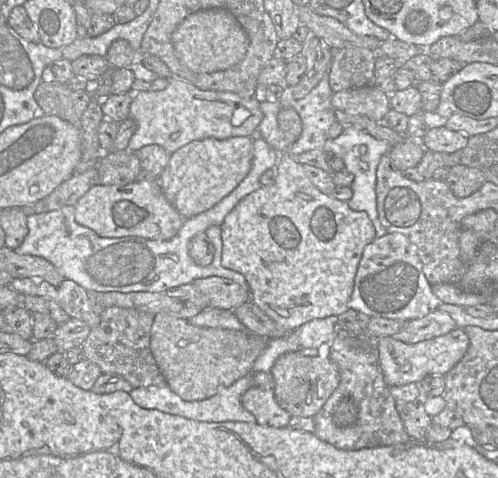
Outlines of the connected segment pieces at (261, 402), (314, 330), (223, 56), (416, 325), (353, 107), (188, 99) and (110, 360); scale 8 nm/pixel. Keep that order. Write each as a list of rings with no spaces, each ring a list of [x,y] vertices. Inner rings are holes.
[[[251,387],[241,399],[242,406],[256,419],[256,423],[265,427],[287,427],[292,419],[277,403],[274,390]]]
[[[337,316],[314,319],[282,338],[269,340],[265,349],[255,360],[252,373],[268,373],[281,355],[288,352],[299,352],[306,348],[316,349],[318,355],[328,357],[329,348],[338,332],[337,320]]]
[[[212,8],[187,16],[174,30],[172,43],[179,60],[188,69],[207,74],[227,70],[240,63],[247,52],[249,39],[231,12]]]
[[[439,309],[428,315],[409,321],[392,337],[406,344],[415,344],[445,335],[457,328],[448,313]]]
[[[378,86],[333,92],[335,109],[351,115],[364,115],[377,122],[383,121],[390,110],[389,97]]]
[[[172,77],[161,91],[133,92],[129,117],[136,123],[136,130],[127,147],[129,151],[136,152],[153,144],[161,146],[172,155],[195,140],[249,137],[258,129],[263,114],[260,102],[254,96],[241,98],[232,92],[204,91],[185,80]]]
[[[117,306],[103,308],[100,323],[82,344],[84,356],[101,369],[123,377],[133,388],[166,385],[150,350],[151,327],[155,315],[136,308]]]

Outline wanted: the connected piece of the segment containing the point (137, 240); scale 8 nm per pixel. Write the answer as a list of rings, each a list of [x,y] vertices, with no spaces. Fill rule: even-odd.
[[[262,138],[253,140],[253,160],[249,174],[212,208],[186,219],[178,233],[169,240],[157,241],[134,236],[101,237],[90,228],[78,224],[75,220],[74,206],[68,205],[58,210],[27,216],[27,236],[14,250],[18,254],[34,255],[48,260],[65,279],[76,282],[87,291],[161,292],[213,276],[232,280],[249,290],[246,279],[238,272],[223,270],[221,264],[218,269],[218,263],[217,269],[215,264],[206,267],[197,265],[189,255],[188,246],[193,237],[206,233],[207,238],[216,248],[214,252],[222,256],[223,243],[220,226],[226,215],[244,197],[262,186],[259,181],[261,175],[277,166],[277,162],[278,152]],[[211,226],[213,229],[207,230]]]

